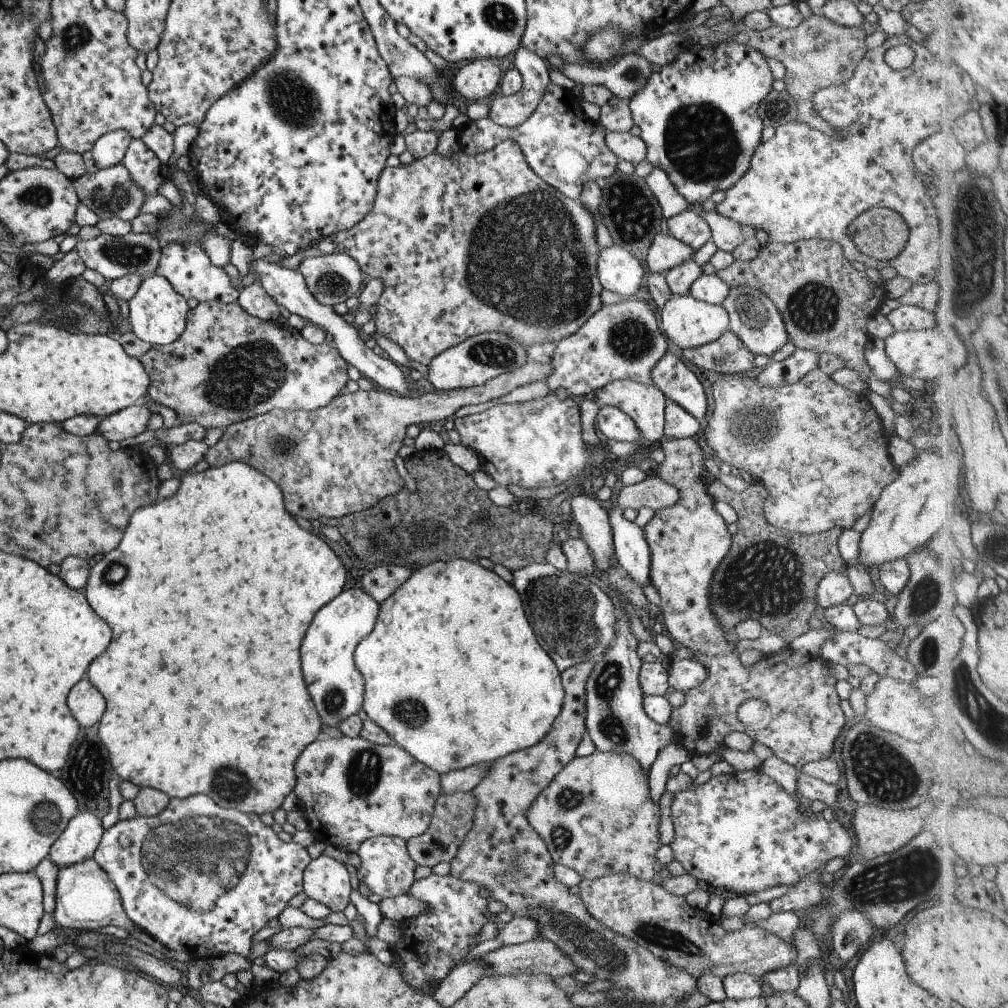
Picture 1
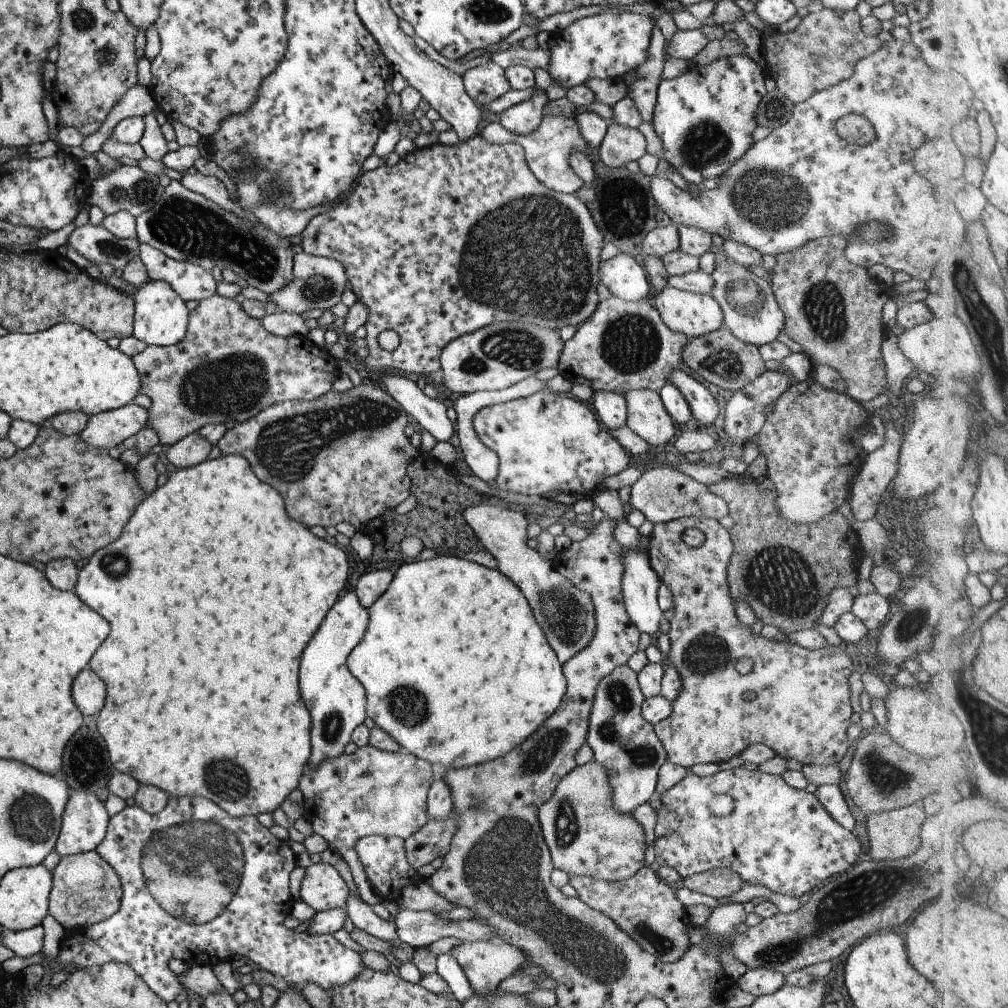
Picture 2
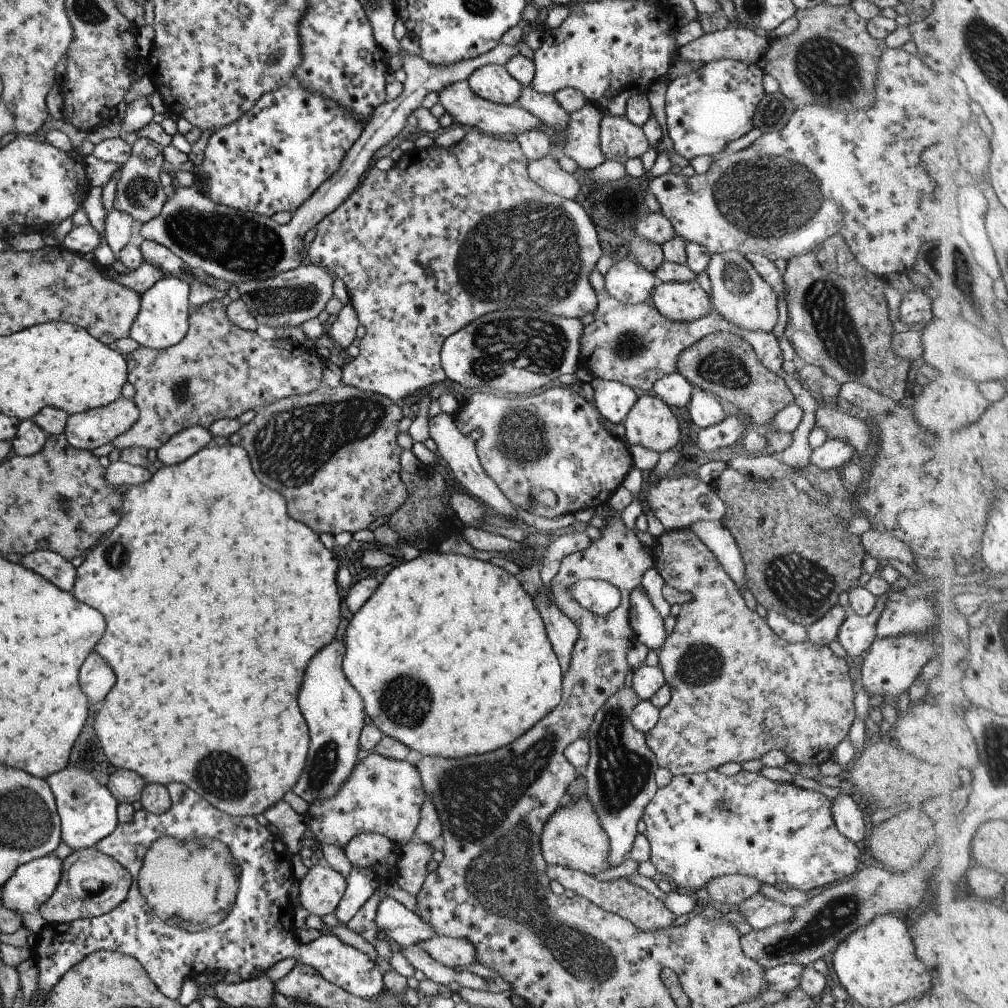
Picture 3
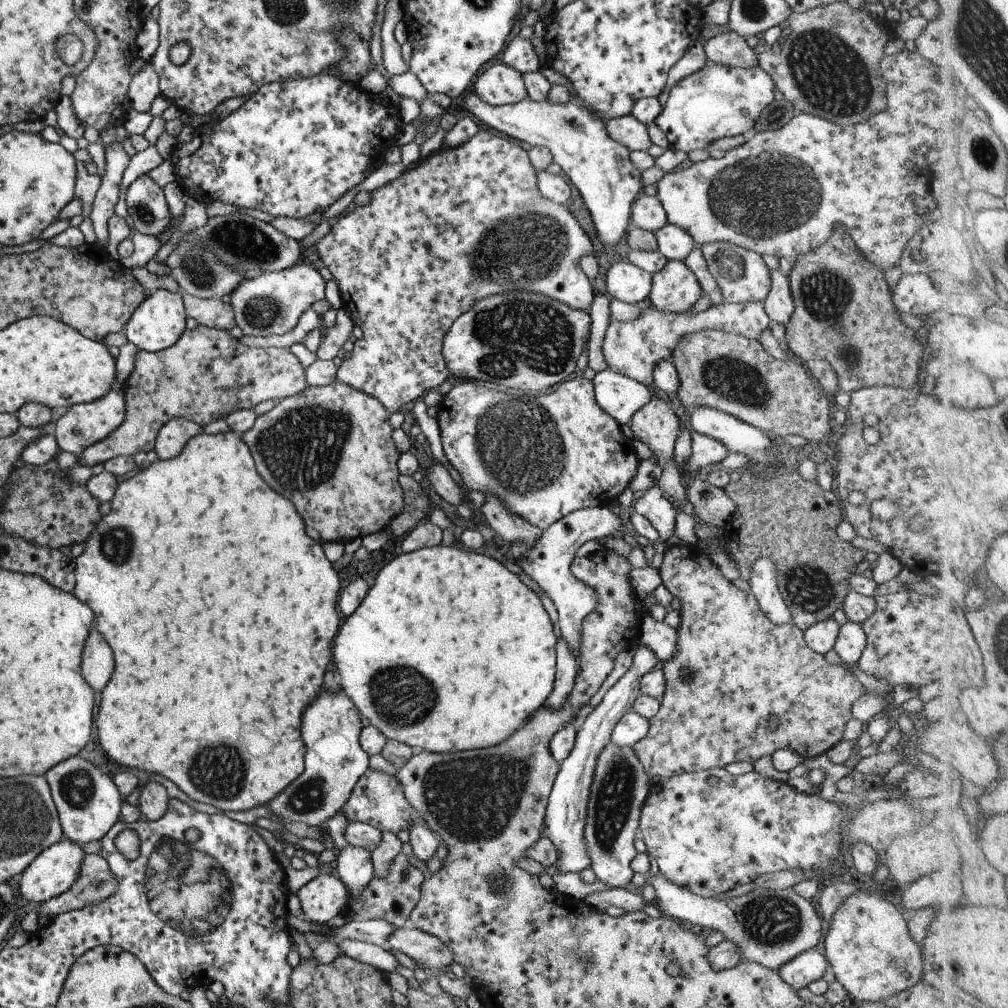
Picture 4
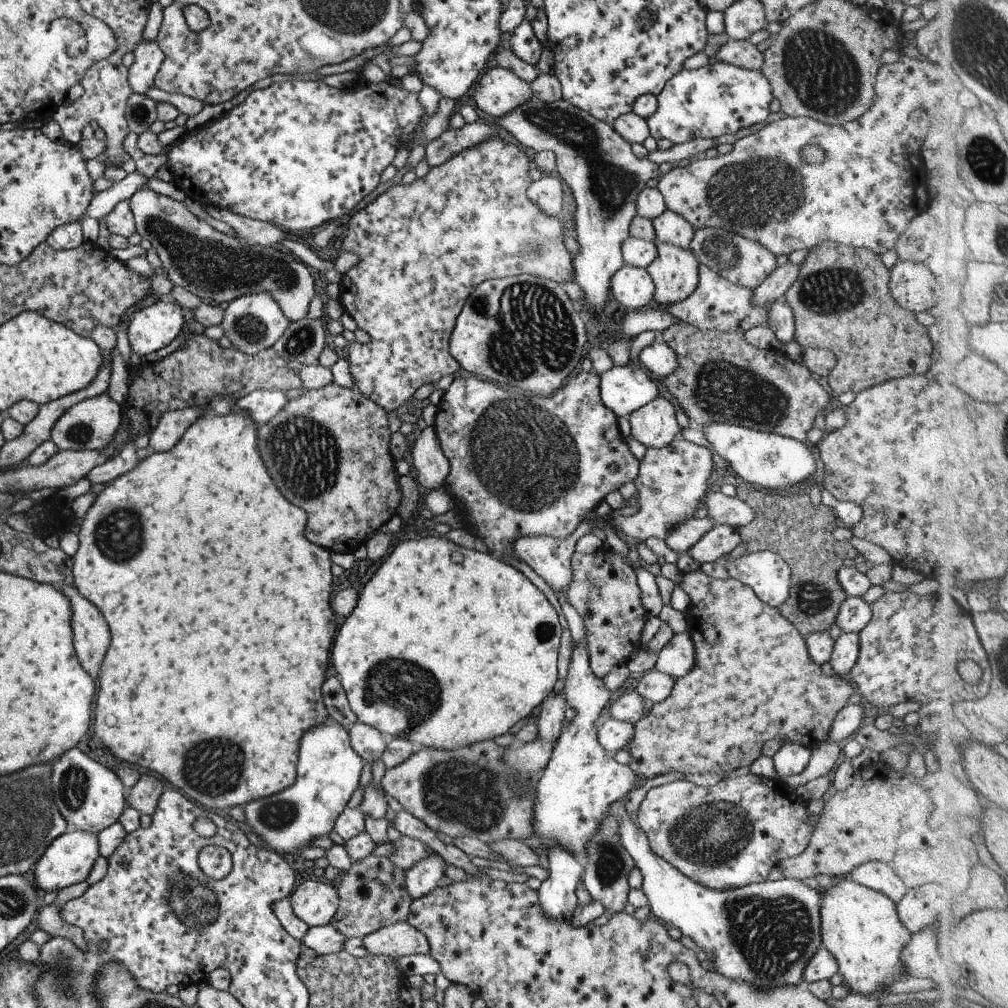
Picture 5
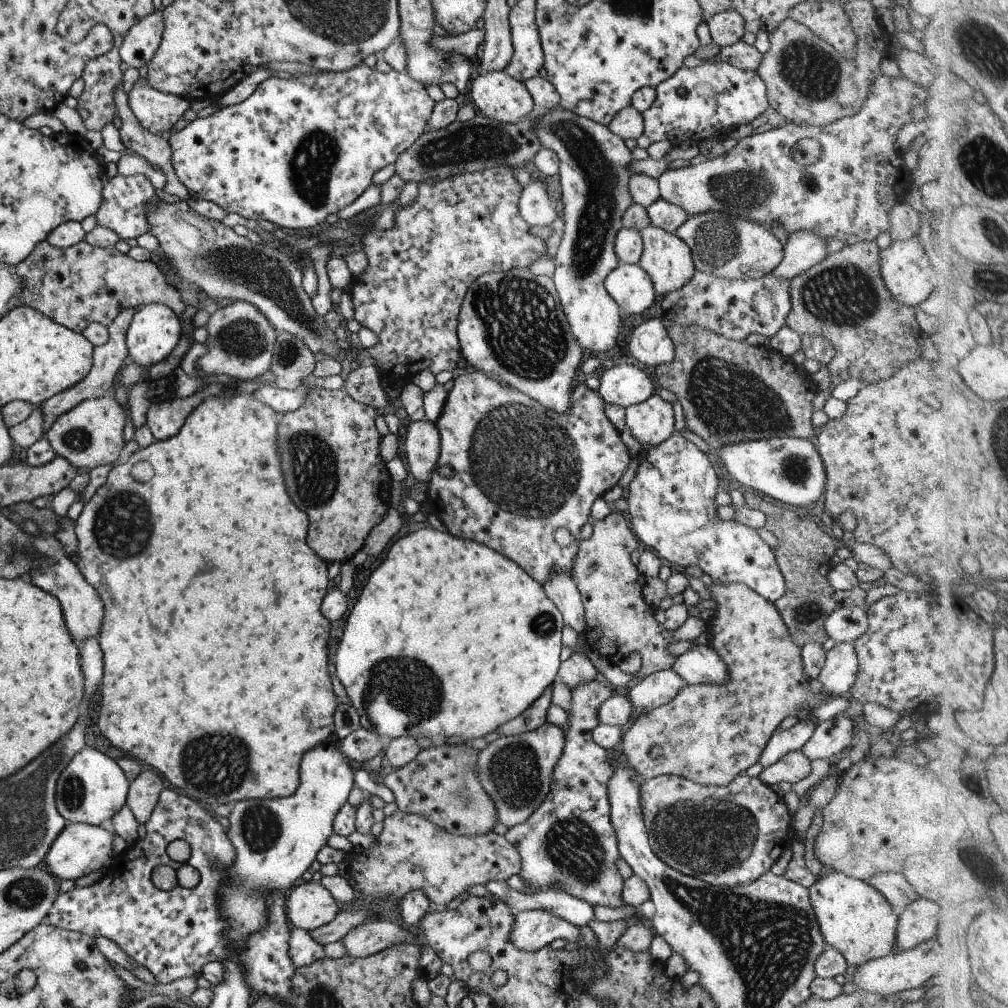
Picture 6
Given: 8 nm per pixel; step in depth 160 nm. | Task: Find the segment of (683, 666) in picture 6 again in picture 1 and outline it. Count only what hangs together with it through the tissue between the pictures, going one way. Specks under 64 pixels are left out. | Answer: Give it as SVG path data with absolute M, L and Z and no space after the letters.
M613 501L605 505L605 508L611 527L614 558L642 588L649 583L650 567L650 554L642 528L624 519L622 509Z

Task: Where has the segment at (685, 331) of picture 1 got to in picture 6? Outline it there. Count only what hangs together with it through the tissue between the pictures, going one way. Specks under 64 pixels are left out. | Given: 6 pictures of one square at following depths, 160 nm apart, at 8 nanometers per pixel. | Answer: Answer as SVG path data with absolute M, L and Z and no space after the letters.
M649 224L639 232L642 238L642 251L637 264L652 282L657 298L680 289L687 284L695 271L689 247L675 235Z

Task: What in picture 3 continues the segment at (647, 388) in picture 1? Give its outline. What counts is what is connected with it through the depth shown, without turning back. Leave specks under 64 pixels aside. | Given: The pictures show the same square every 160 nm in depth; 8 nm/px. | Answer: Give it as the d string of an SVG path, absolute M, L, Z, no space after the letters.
M639 393L623 420L625 442L661 454L679 440L679 424L669 406L657 395Z

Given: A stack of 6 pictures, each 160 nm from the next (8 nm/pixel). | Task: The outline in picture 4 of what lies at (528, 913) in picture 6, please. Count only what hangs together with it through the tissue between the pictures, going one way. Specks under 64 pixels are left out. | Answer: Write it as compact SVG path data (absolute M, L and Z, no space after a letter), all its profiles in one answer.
M637 644L633 654L631 666L627 672L605 692L601 702L593 708L585 719L580 720L576 726L575 740L573 748L567 757L560 763L551 791L547 798L545 812L543 812L543 825L540 836L549 838L549 842L557 850L557 860L553 862L553 867L557 874L579 874L585 868L590 868L585 844L582 838L584 823L586 818L586 803L589 799L589 788L593 780L593 772L597 756L605 748L605 744L610 741L613 726L621 719L623 714L631 711L631 706L635 698L640 695L639 678L652 670L657 664L657 658L653 650L645 644Z

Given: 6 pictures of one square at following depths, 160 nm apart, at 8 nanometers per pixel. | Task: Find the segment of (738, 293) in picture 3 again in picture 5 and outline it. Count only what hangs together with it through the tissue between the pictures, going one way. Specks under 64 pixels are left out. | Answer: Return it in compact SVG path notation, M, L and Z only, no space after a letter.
M695 229L689 243L689 251L697 261L713 270L721 278L734 285L753 290L777 267L775 257L757 241L746 239L734 232L720 235L715 229Z

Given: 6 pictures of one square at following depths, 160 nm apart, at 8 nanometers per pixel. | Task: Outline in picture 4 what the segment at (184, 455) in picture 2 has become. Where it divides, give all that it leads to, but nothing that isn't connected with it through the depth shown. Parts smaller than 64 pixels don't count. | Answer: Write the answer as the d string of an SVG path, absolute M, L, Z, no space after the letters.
M181 417L168 420L158 431L154 440L154 452L159 460L176 457L185 443L202 433L202 427Z

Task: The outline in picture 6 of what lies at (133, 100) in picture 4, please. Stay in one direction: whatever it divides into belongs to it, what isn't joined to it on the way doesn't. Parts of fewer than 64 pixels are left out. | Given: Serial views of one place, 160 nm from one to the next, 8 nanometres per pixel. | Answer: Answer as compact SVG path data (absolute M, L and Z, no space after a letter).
M155 11L133 25L118 48L120 60L127 66L141 68L152 60L158 49L163 21L161 11Z

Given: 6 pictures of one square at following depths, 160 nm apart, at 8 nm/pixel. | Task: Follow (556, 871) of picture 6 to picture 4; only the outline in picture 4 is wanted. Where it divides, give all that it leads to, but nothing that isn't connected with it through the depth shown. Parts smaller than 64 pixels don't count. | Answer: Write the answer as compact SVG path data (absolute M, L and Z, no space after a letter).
M605 506L588 507L564 515L560 520L541 531L535 546L527 548L523 558L516 562L519 568L541 588L557 611L559 630L563 642L567 642L573 660L579 666L579 644L581 644L581 622L597 606L597 594L583 582L577 580L568 570L574 560L574 553L584 542L602 542L614 532L623 528L625 518L613 514Z

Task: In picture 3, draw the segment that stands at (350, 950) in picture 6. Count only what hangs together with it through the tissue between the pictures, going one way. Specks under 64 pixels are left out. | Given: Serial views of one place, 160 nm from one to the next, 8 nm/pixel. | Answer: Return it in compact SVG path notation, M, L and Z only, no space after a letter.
M435 935L417 946L446 967L460 966L464 970L476 962L476 948L462 938Z

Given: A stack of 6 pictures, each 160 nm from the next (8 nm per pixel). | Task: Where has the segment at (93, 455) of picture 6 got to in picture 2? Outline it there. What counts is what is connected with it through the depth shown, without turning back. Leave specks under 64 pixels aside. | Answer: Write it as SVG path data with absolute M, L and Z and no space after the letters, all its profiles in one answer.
M127 403L88 417L79 436L93 448L109 449L137 434L148 422L148 410Z

